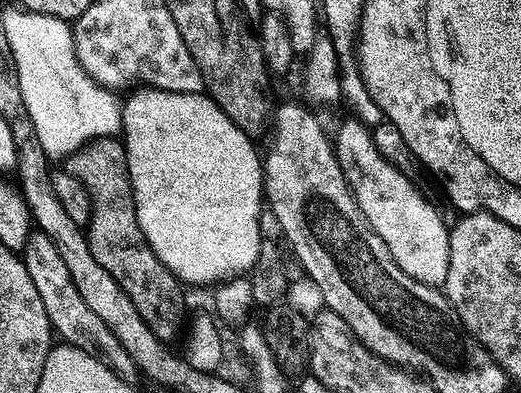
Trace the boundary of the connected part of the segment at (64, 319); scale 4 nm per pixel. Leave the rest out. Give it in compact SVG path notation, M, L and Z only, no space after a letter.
M35 230L26 242L25 251L20 258L26 264L28 277L32 277L32 285L36 285L36 293L40 295L40 302L44 305L44 313L48 317L53 334L69 346L81 349L89 348L90 327L97 328L99 321L84 305L80 293L76 293L76 285L72 285L72 277L68 273L68 265L60 258L60 249L52 243L43 231Z

